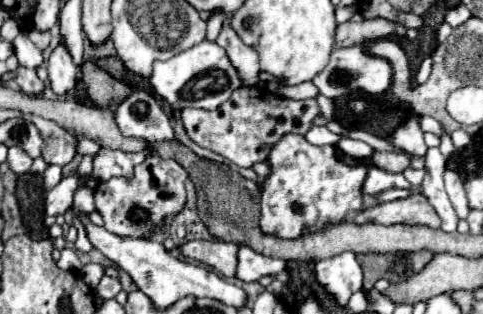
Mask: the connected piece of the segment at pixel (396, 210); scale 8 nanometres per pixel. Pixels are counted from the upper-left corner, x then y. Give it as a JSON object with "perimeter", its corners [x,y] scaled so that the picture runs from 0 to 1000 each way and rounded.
{"perimeter":[[[851,615],[839,634],[785,646],[768,666],[752,666],[735,685],[735,710],[789,710],[789,717],[884,717],[892,729],[909,729],[913,697],[901,666],[888,653],[884,627],[872,615]]]}

